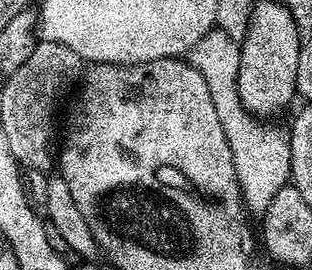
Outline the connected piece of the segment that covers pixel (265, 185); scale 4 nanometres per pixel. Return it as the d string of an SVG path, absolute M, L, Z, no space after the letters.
M211 29L206 32L202 40L190 48L188 52L189 66L201 75L202 80L206 82L206 88L212 101L214 102L215 115L224 131L224 137L230 146L232 161L234 162L234 172L238 178L238 189L240 199L247 208L265 213L268 205L272 205L272 197L280 193L280 189L291 182L290 177L290 144L285 130L277 131L274 127L261 127L261 122L256 121L255 116L251 115L242 104L242 98L238 92L238 66L240 65L240 47L235 40L217 29Z

